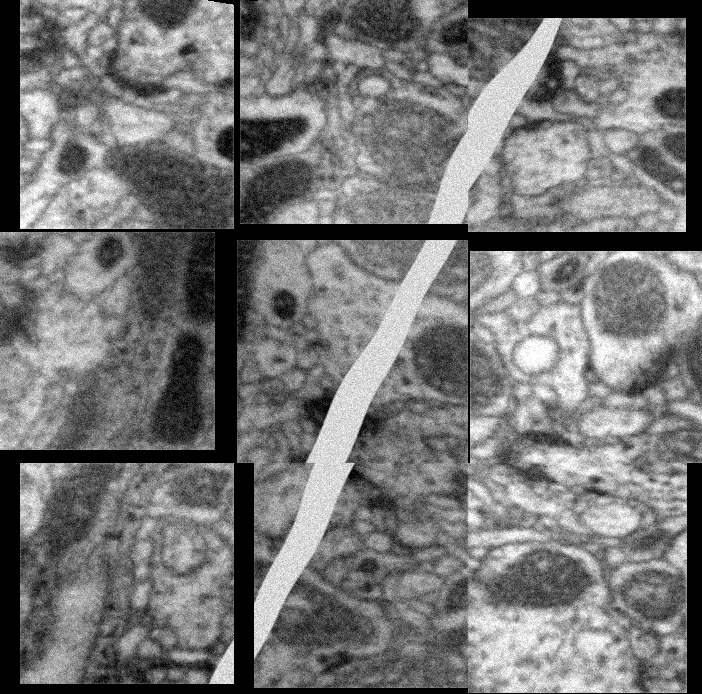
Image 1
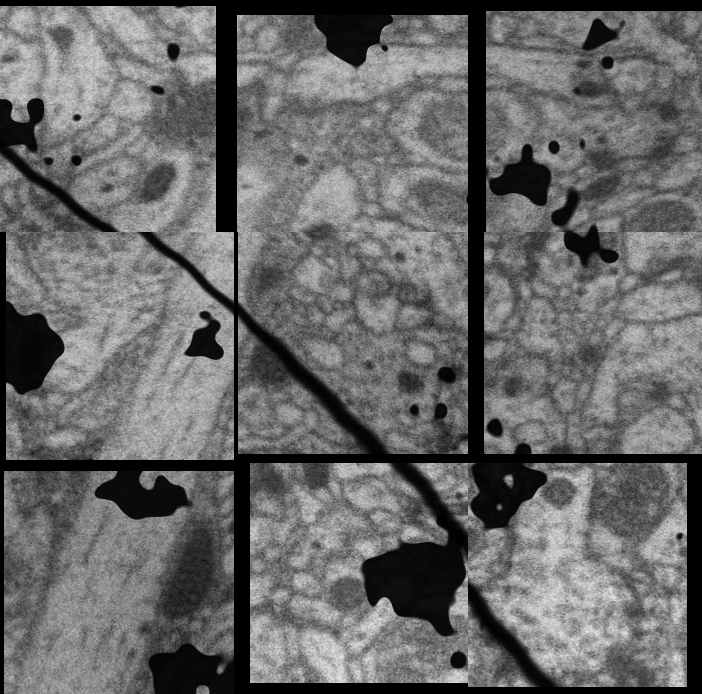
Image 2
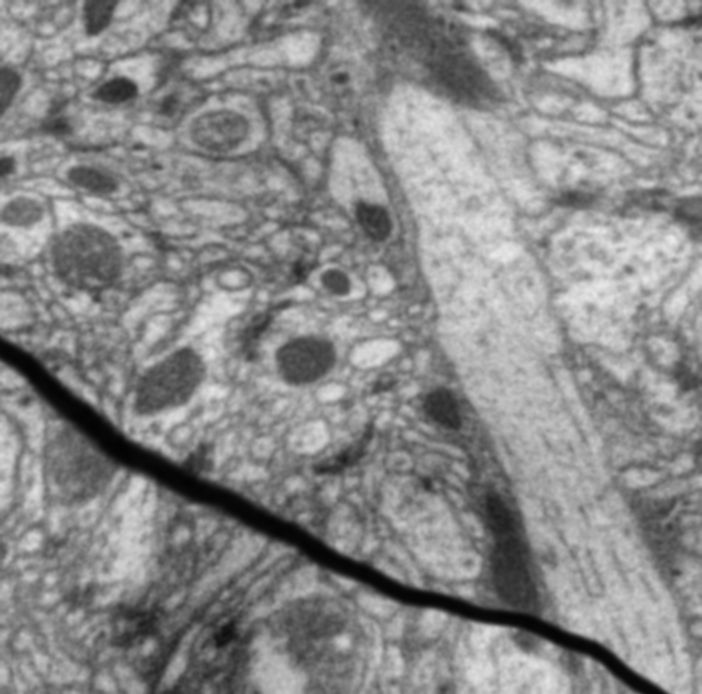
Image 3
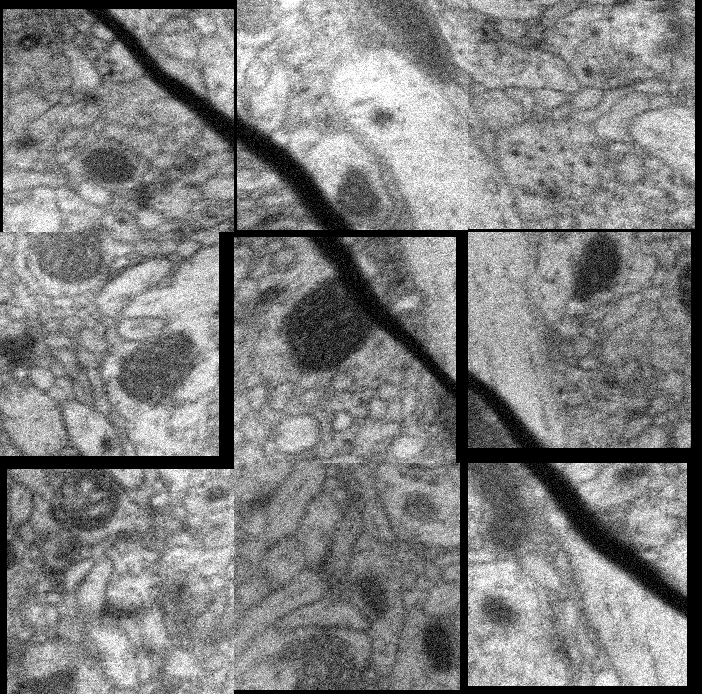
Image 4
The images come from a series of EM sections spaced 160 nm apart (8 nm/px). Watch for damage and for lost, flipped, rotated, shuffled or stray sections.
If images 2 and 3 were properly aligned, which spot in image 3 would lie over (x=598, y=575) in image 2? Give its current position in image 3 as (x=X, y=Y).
(x=98, y=546)

